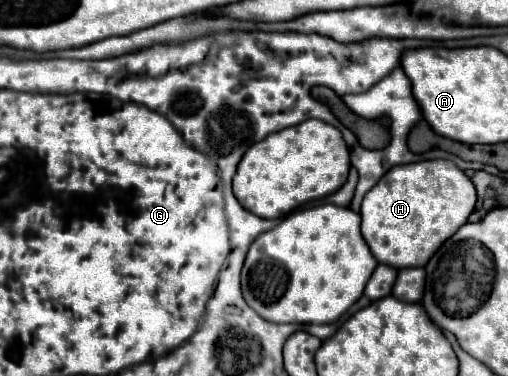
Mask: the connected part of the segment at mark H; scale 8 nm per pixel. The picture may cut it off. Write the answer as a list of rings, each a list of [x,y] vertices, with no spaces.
[[[426,160],[394,166],[364,196],[362,236],[374,258],[392,268],[426,266],[430,256],[468,222],[476,204],[472,180],[450,160]]]

